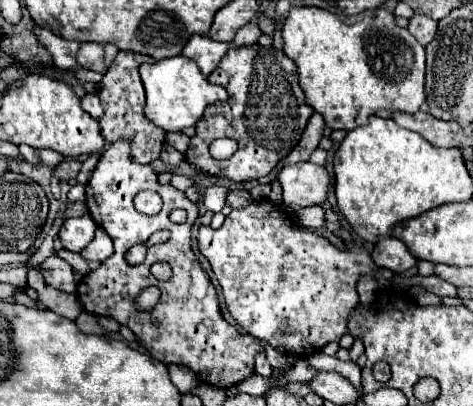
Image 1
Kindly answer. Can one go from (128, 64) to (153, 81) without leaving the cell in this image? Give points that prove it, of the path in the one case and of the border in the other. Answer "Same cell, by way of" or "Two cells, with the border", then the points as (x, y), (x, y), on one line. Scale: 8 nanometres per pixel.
Two cells, with the border (141, 77), (139, 73), (140, 66), (144, 62), (151, 63), (152, 60)

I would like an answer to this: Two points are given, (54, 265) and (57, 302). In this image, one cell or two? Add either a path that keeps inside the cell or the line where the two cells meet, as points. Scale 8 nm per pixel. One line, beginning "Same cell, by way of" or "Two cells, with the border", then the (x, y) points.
Two cells, with the border (37, 266), (41, 277), (44, 277), (45, 283), (65, 293), (76, 293)

